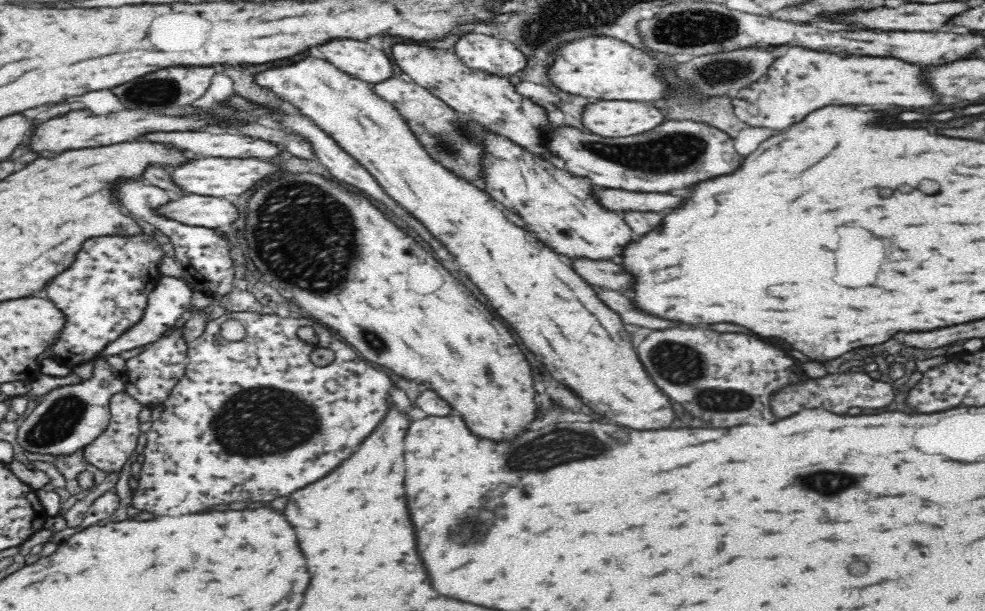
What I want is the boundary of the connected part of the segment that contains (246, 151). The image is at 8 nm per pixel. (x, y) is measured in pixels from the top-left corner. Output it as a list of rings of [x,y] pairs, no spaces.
[[[156,132],[156,136],[140,136],[136,140],[160,140],[160,144],[176,144],[196,158],[234,158],[234,160],[268,160],[284,152],[272,142],[226,132]]]

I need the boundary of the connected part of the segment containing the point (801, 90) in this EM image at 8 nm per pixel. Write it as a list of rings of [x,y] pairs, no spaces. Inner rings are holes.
[[[790,48],[790,52],[778,58],[768,74],[750,86],[742,88],[740,94],[732,98],[734,114],[750,126],[768,126],[774,130],[788,128],[804,120],[816,108],[828,104],[856,104],[856,106],[930,106],[934,96],[920,84],[920,68],[894,58],[874,58],[874,56],[840,56],[830,52],[812,52],[804,48]]]

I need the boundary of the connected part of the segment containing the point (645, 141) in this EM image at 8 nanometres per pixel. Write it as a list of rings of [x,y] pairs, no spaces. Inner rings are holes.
[[[664,120],[664,124],[652,128],[652,132],[626,138],[602,138],[566,124],[552,132],[548,150],[564,170],[580,178],[590,178],[596,188],[624,188],[630,192],[668,192],[672,188],[688,188],[706,178],[728,174],[742,162],[726,132],[692,120]]]

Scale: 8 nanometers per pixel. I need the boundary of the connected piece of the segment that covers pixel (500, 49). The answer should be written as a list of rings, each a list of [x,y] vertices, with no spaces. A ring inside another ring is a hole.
[[[478,32],[462,34],[452,46],[452,52],[474,70],[510,80],[518,78],[518,72],[528,66],[524,52],[518,50],[512,42]]]

